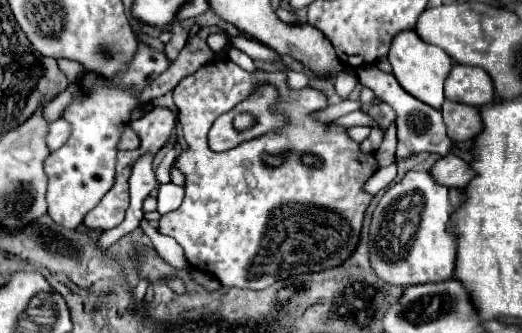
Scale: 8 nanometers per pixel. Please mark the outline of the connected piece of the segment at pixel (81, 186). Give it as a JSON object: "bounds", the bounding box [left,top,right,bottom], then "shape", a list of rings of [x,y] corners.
{"bounds":[46,42,168,228],"shape":[[[144,42],[138,44],[138,52],[130,64],[130,70],[116,76],[112,82],[118,86],[106,88],[96,86],[92,90],[82,88],[82,98],[76,98],[64,118],[72,124],[72,136],[68,142],[52,152],[46,160],[48,174],[48,216],[60,224],[62,228],[78,228],[84,216],[104,198],[104,194],[114,184],[114,166],[116,166],[116,144],[120,140],[122,130],[130,122],[130,112],[138,104],[136,92],[150,84],[156,76],[160,76],[168,68],[168,58],[164,52],[148,46]]]}

